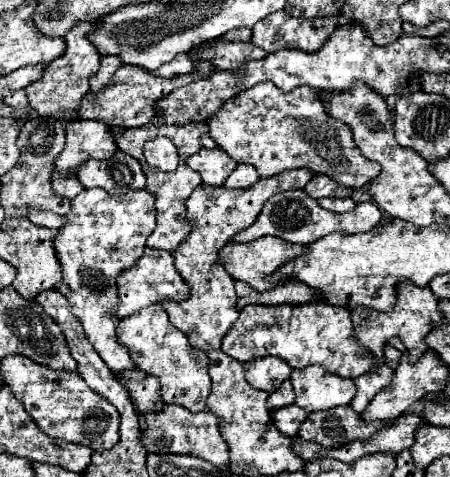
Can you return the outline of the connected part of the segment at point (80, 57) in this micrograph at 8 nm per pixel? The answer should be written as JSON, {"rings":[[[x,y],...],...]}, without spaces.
{"rings":[[[80,22],[66,34],[66,52],[64,56],[52,60],[44,72],[44,78],[40,82],[34,82],[26,88],[30,106],[40,116],[54,116],[54,118],[66,118],[70,112],[74,114],[80,106],[82,96],[88,92],[88,80],[92,72],[98,72],[100,68],[100,56],[96,48],[88,42],[86,32],[90,32],[96,24],[94,22]]]}

